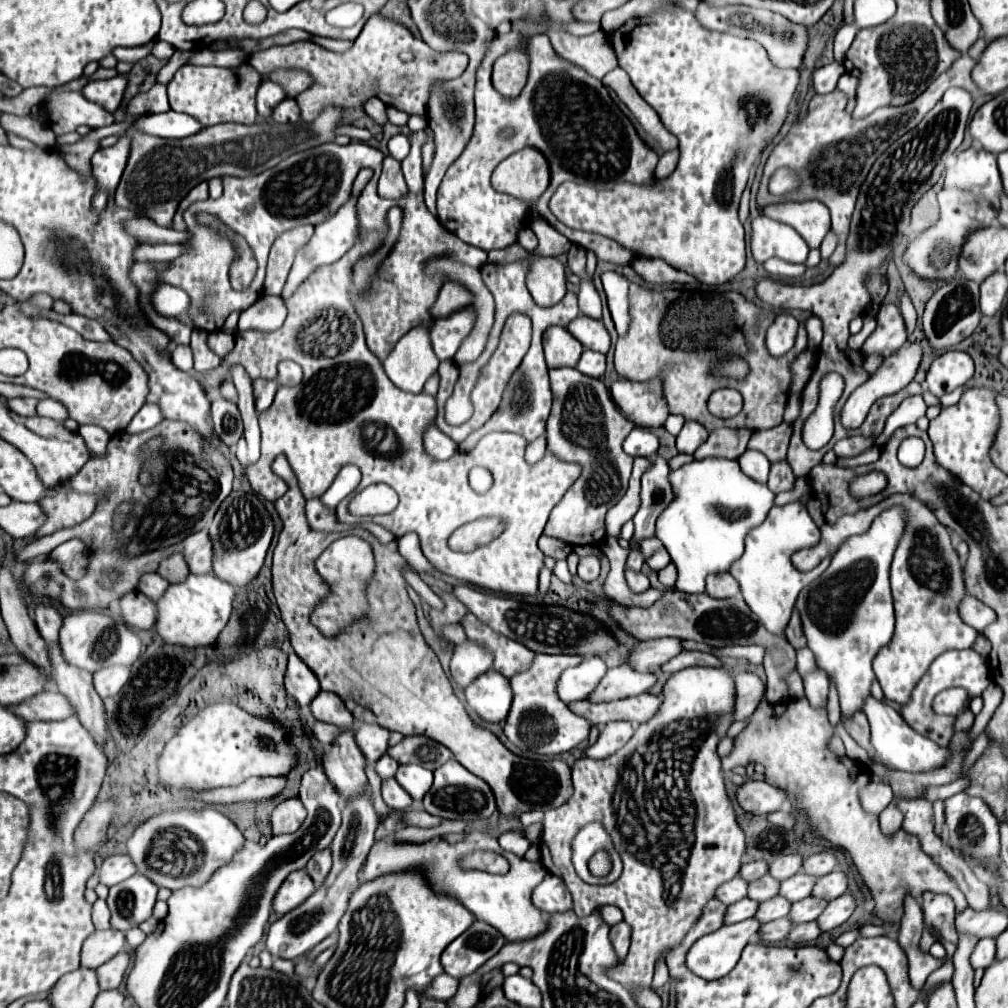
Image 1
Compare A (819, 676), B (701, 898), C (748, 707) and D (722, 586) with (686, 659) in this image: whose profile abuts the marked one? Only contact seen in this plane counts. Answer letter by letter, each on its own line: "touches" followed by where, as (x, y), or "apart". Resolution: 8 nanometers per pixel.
A: apart
B: touches (697, 665)
C: apart
D: apart

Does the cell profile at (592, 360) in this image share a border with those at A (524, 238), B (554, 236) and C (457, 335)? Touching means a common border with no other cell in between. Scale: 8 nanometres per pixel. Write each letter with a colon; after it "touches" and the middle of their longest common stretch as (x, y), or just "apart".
A: apart
B: apart
C: apart

